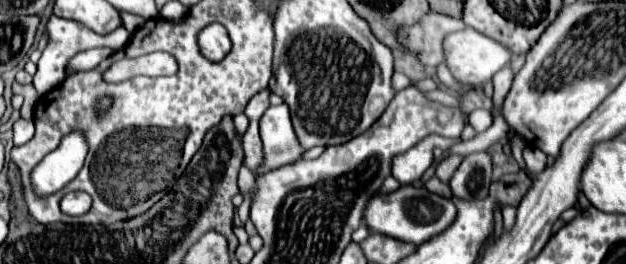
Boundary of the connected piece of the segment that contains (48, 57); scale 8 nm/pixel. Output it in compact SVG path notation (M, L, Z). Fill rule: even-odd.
M50 16L50 20L48 20L48 32L50 32L50 44L42 52L42 58L38 60L38 72L34 74L34 88L36 90L52 90L58 84L62 84L64 78L66 78L64 76L64 68L66 68L68 60L76 52L80 52L80 50L98 48L98 46L108 46L112 50L122 50L124 48L124 32L110 32L106 36L98 36L96 32L90 32L84 24L78 24L78 20Z

